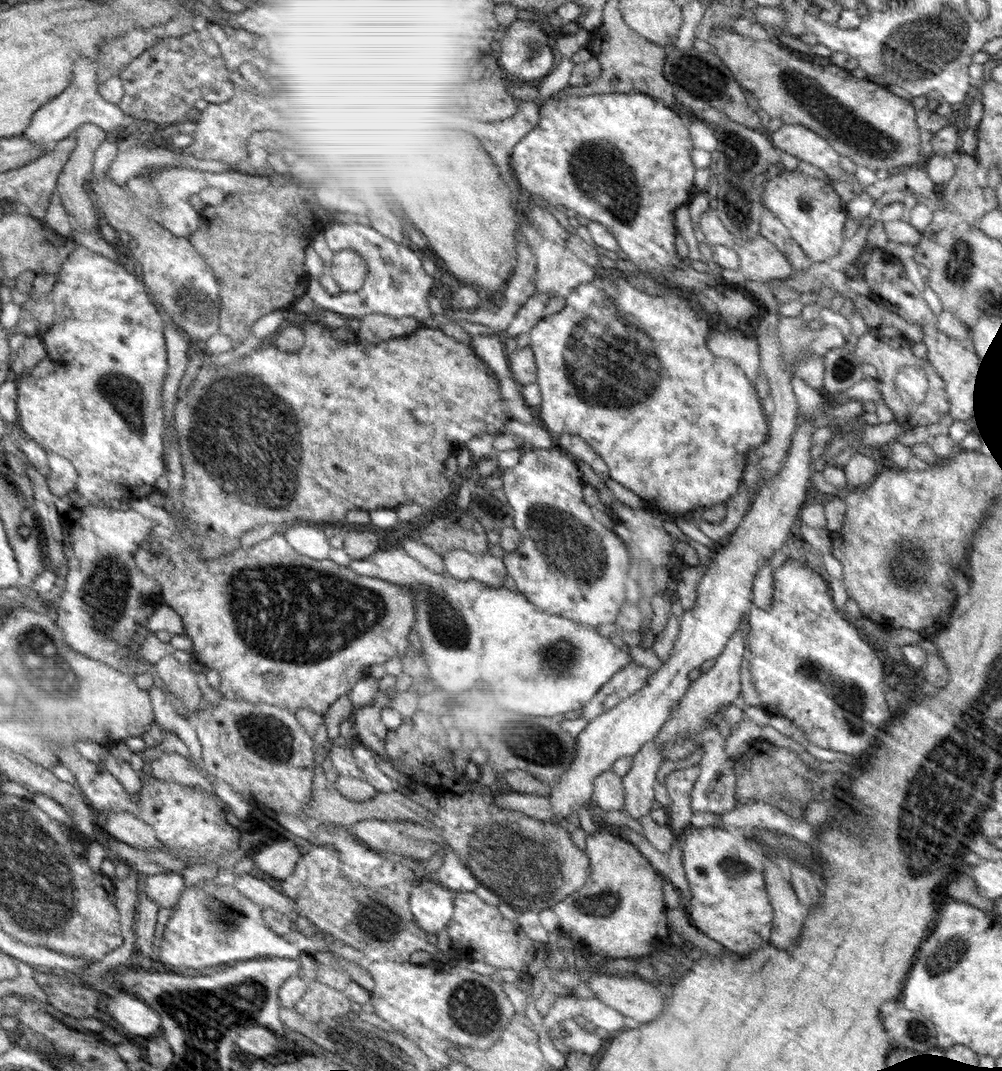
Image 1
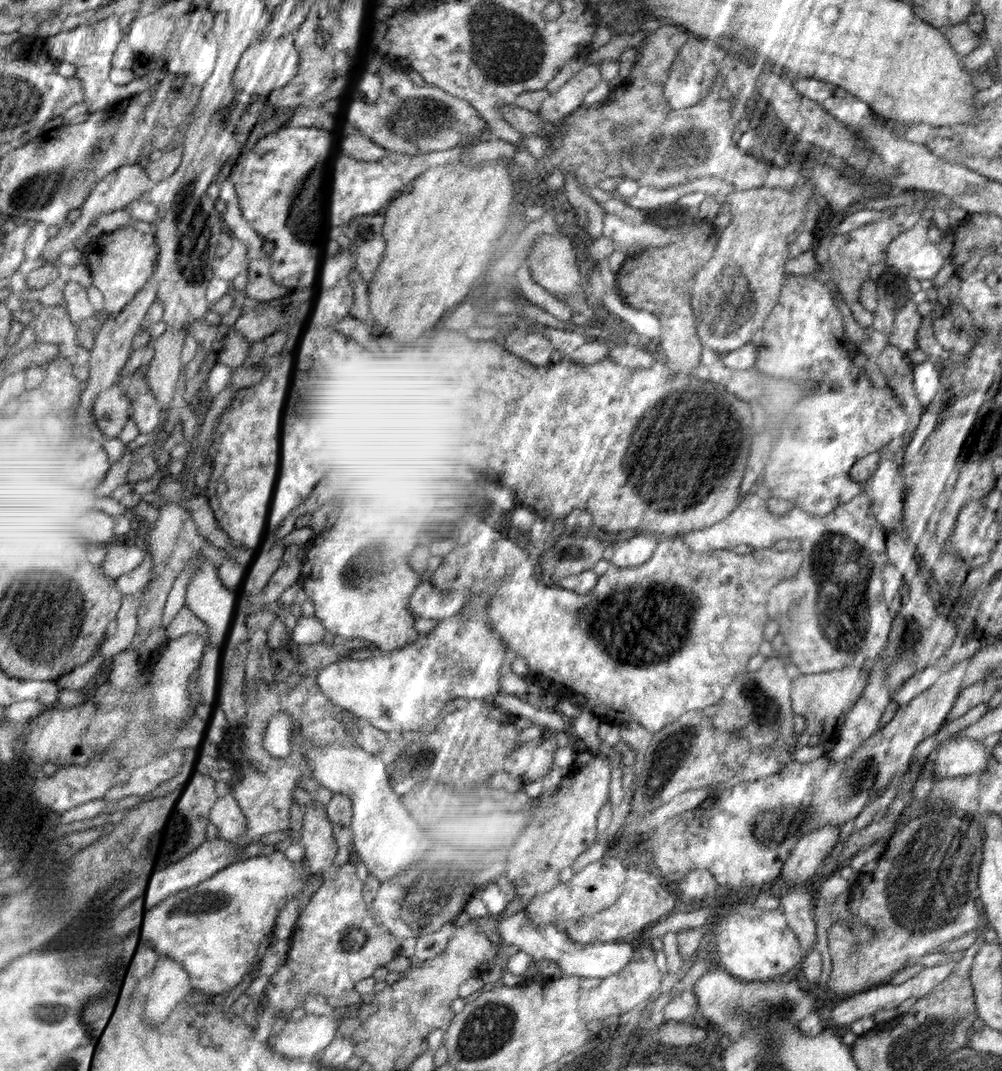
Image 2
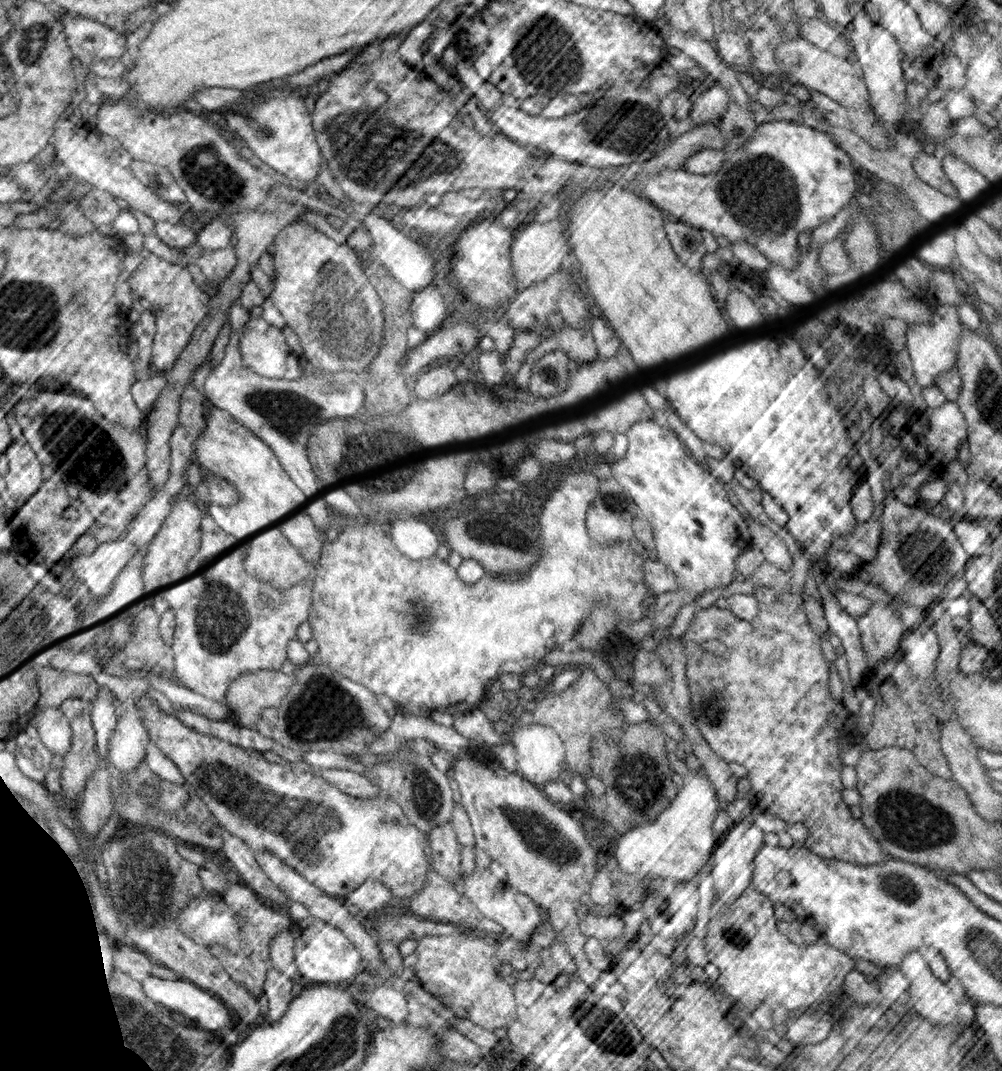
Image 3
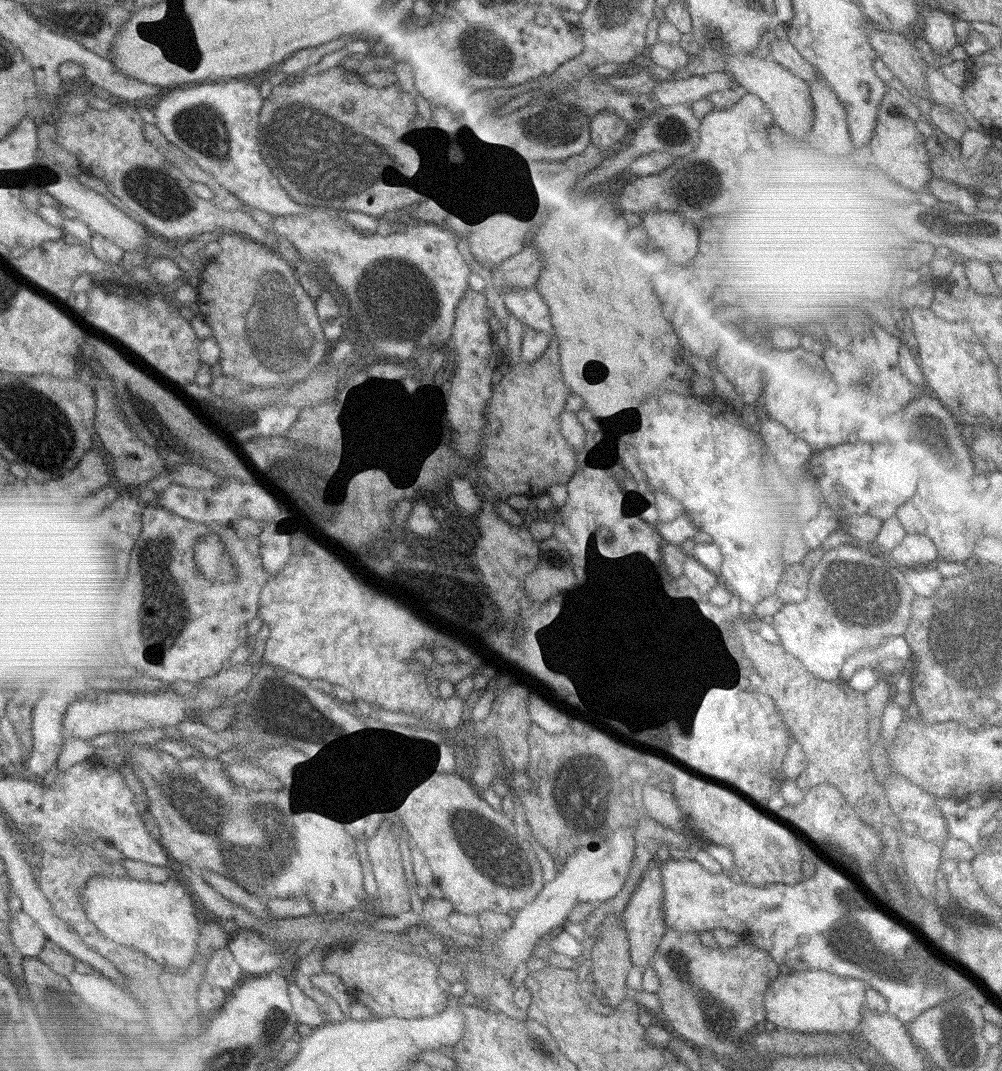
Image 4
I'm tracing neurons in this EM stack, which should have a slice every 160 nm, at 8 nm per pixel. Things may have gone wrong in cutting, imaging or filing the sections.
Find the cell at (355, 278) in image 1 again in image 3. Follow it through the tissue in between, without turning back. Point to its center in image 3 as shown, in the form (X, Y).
(538, 250)

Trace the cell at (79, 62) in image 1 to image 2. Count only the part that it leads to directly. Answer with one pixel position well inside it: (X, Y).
(907, 166)

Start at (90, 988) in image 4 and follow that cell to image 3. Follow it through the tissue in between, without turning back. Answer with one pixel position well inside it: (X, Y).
(209, 1013)

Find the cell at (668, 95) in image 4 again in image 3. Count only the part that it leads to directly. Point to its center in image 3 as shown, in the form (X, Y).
(709, 105)

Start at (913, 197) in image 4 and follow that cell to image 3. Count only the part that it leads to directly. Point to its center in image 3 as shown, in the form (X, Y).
(929, 169)

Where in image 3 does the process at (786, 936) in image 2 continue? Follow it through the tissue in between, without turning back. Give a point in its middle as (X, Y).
(323, 954)

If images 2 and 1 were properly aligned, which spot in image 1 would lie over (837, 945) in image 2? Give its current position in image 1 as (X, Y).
(128, 947)

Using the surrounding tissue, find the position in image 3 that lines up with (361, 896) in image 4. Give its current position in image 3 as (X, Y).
(427, 892)

